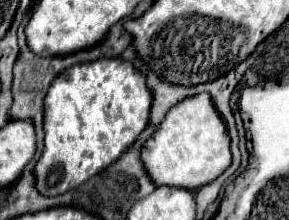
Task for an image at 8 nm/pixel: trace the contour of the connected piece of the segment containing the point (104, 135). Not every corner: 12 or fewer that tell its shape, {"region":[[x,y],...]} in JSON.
{"region":[[123,59],[69,67],[45,99],[37,189],[113,165],[153,93]]}

